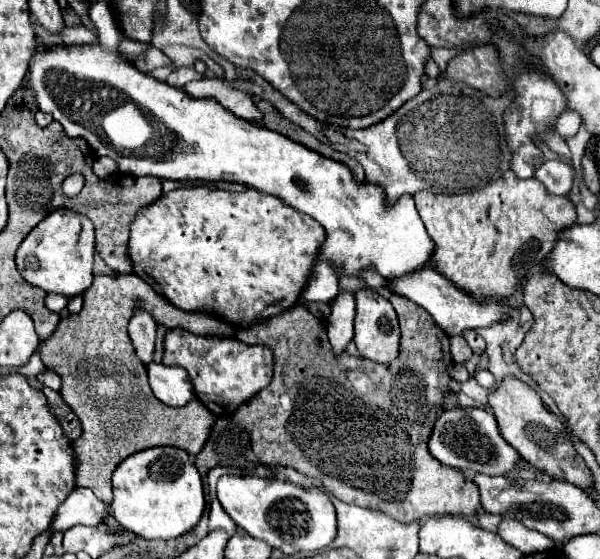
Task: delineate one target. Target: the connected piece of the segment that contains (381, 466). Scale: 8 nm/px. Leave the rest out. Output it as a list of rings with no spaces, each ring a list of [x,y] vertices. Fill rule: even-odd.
[[[392,294],[390,302],[398,312],[402,330],[400,356],[390,364],[354,358],[348,352],[336,356],[326,338],[326,326],[302,306],[286,310],[284,314],[252,328],[238,330],[236,338],[240,342],[272,348],[274,378],[250,402],[238,408],[234,420],[248,428],[252,450],[262,464],[290,466],[300,474],[322,482],[326,492],[342,502],[380,510],[398,522],[414,522],[424,516],[474,516],[482,506],[478,486],[458,470],[440,464],[436,458],[430,458],[426,446],[434,418],[442,414],[440,404],[450,382],[450,338],[442,328],[436,326],[432,316],[428,316],[428,312],[412,300]],[[348,370],[360,370],[370,376],[376,390],[368,396],[362,396],[358,402],[352,402],[352,384],[346,378]]]

